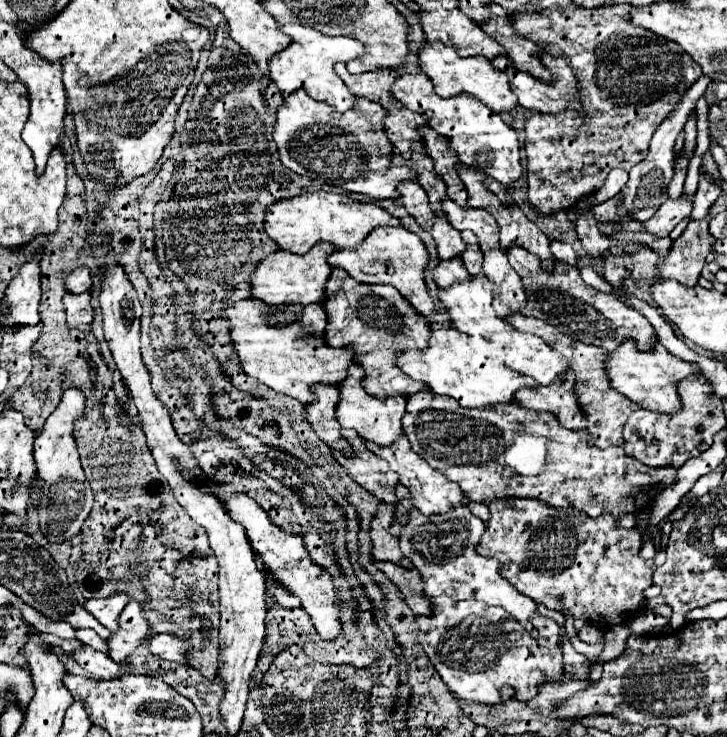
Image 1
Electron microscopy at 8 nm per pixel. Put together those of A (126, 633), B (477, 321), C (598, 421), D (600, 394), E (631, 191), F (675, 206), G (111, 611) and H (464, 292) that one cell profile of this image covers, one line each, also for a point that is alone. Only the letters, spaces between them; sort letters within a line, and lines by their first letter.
A
B H
C D
E
F
G

